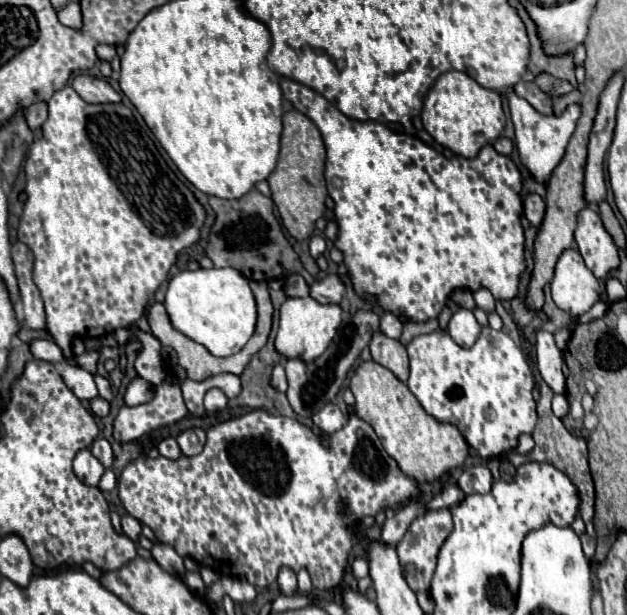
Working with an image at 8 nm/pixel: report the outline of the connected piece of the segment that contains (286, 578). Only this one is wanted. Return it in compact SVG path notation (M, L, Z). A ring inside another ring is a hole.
M281 569L277 581L279 581L279 587L285 595L293 595L297 591L297 577L291 569Z

